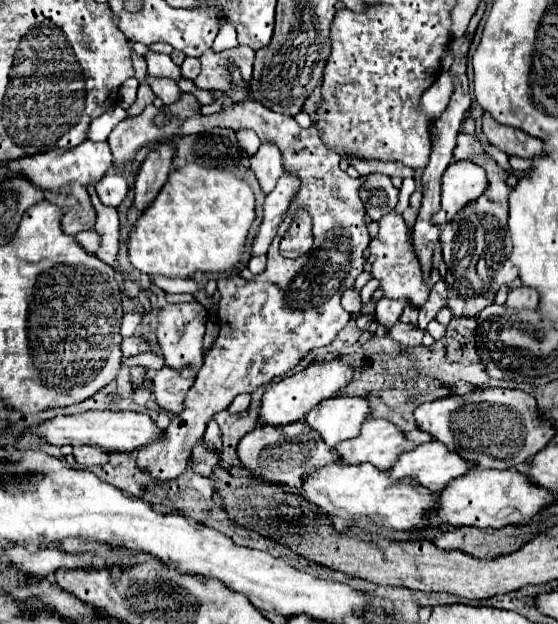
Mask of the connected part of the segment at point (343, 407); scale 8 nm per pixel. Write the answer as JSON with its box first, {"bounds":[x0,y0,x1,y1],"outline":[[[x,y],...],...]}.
{"bounds":[306,396,370,448],"outline":[[[336,396],[312,408],[306,422],[320,432],[320,436],[330,448],[334,448],[338,442],[358,436],[368,416],[370,404],[364,398]]]}

